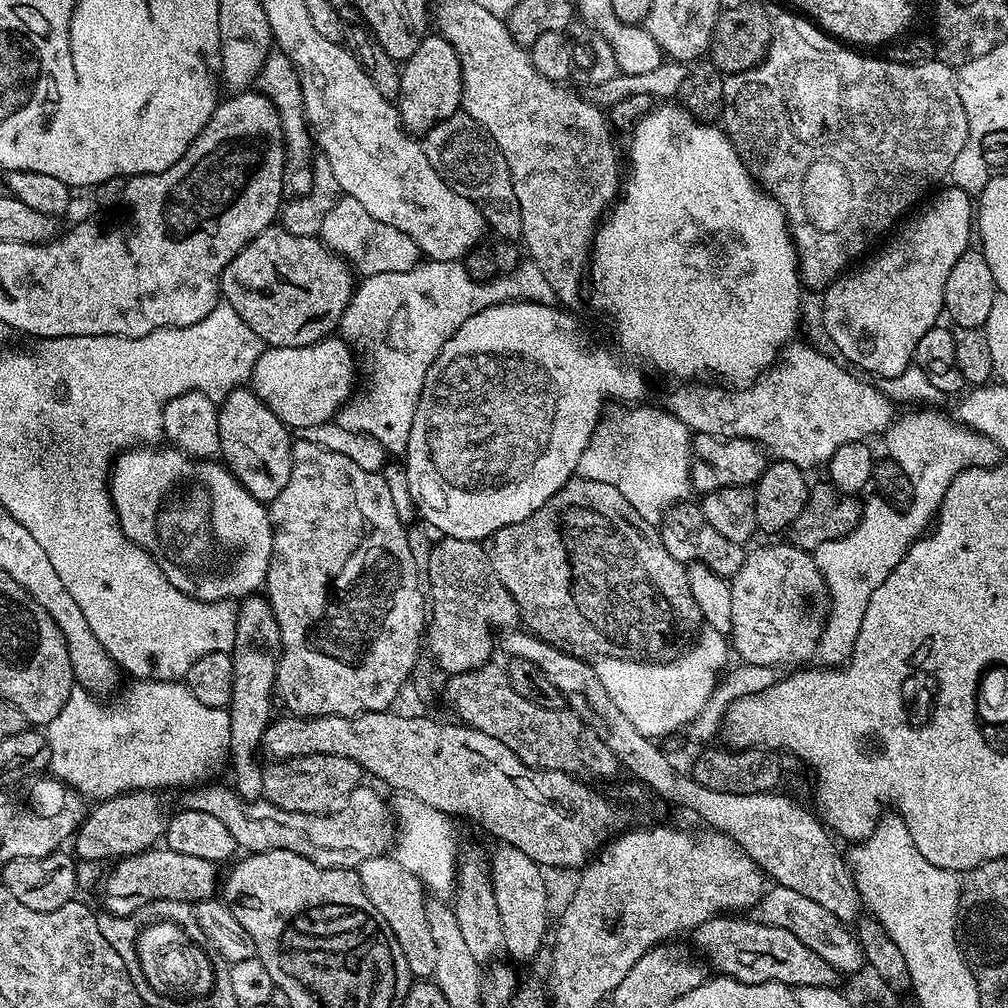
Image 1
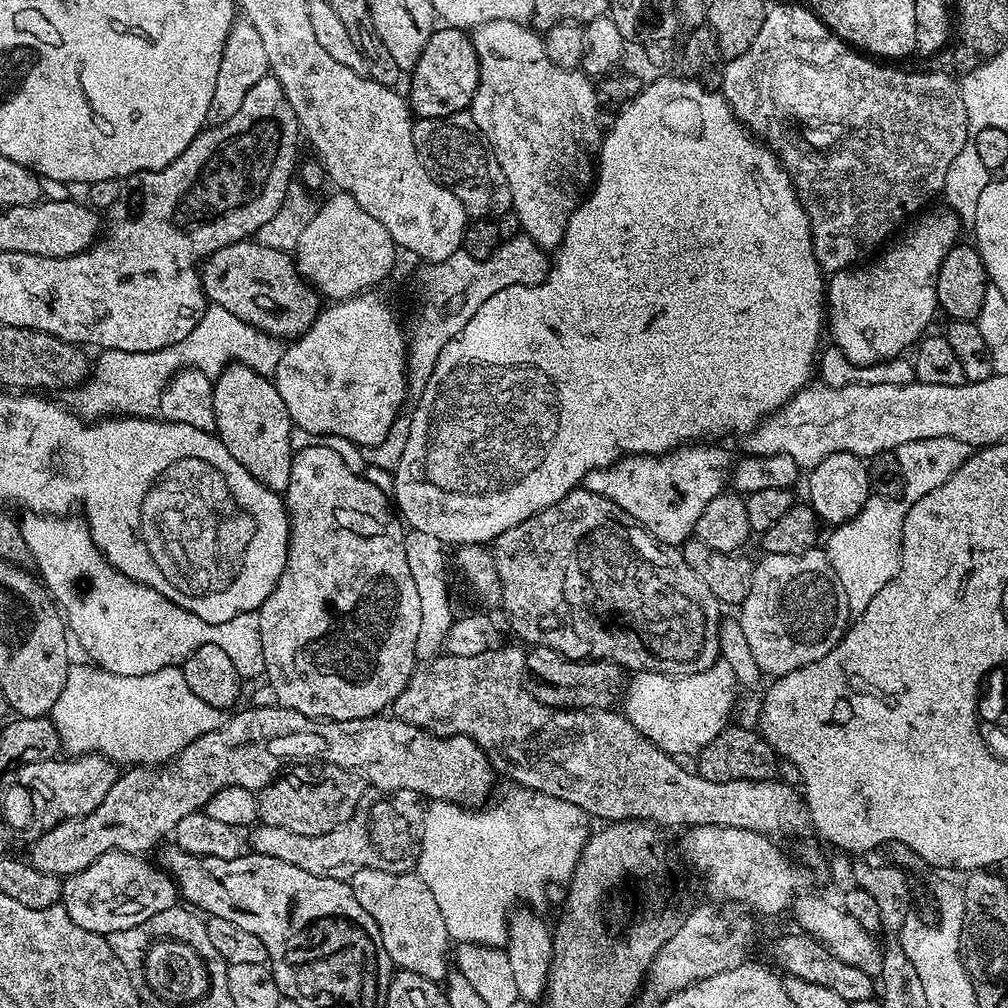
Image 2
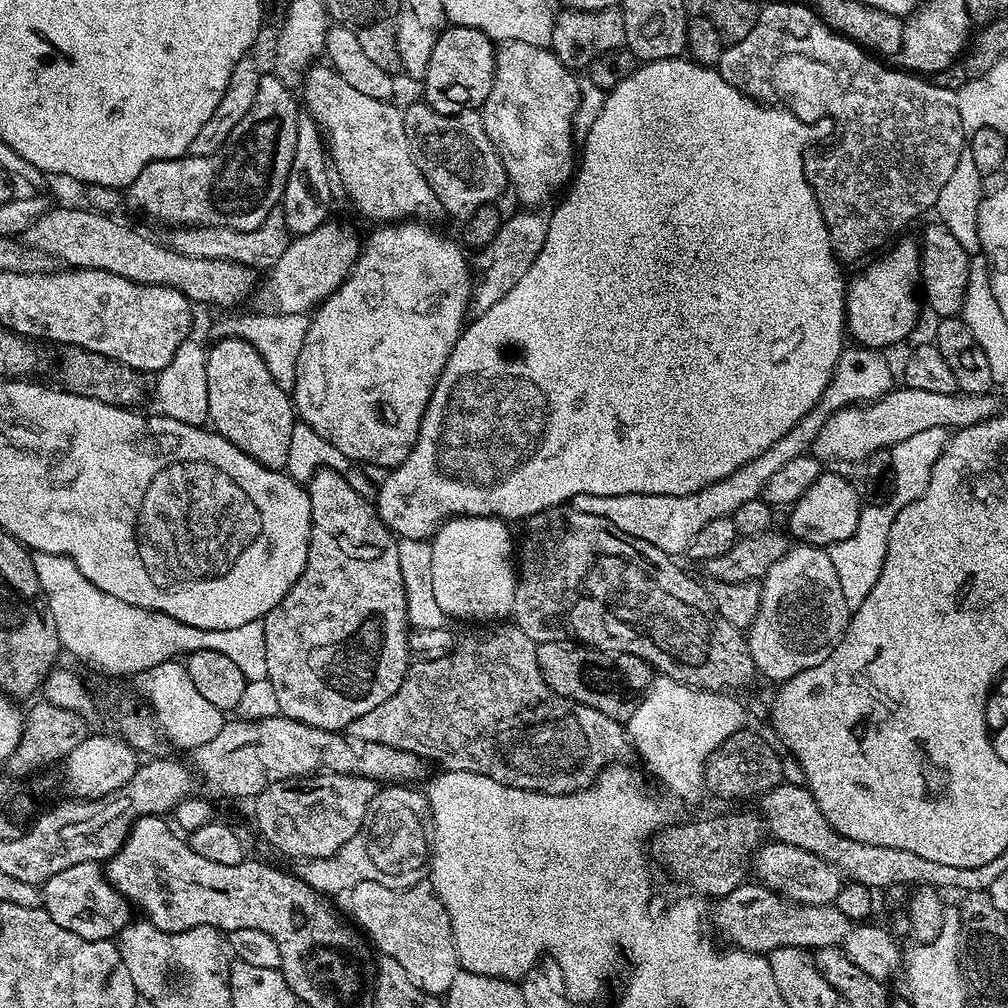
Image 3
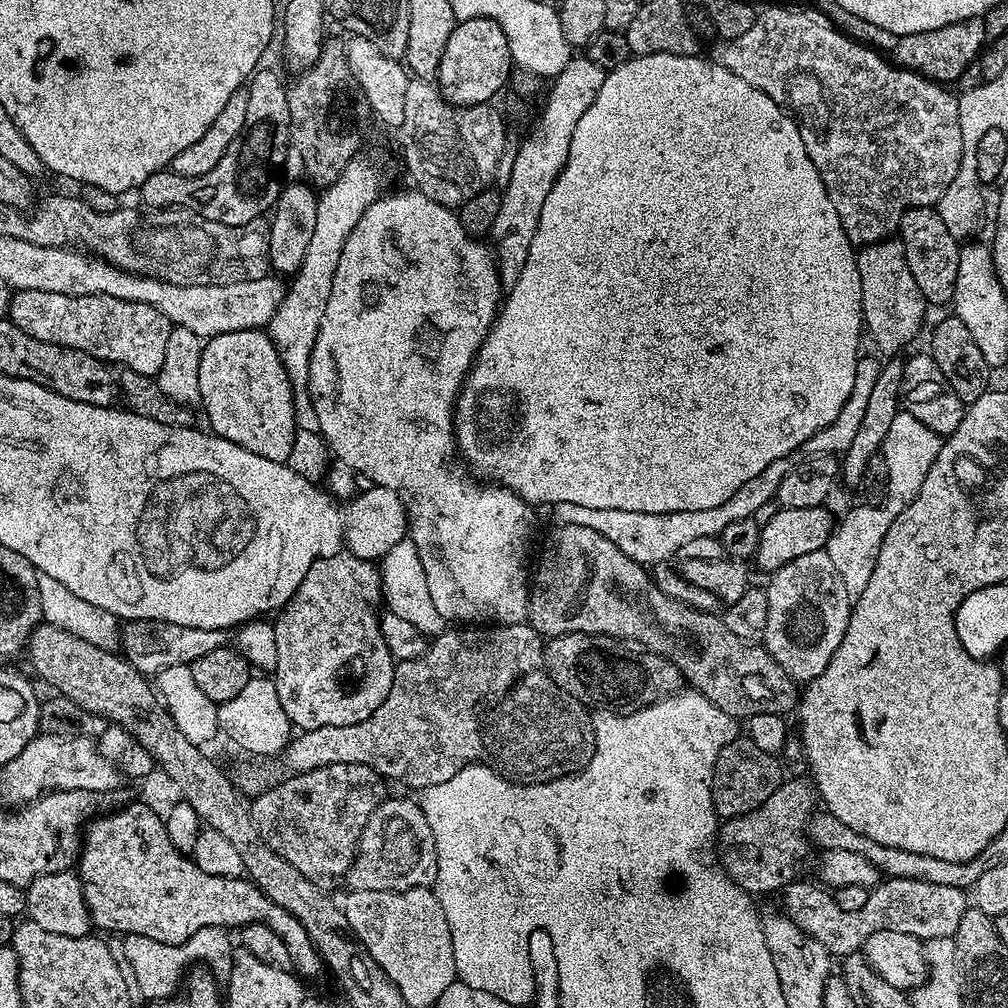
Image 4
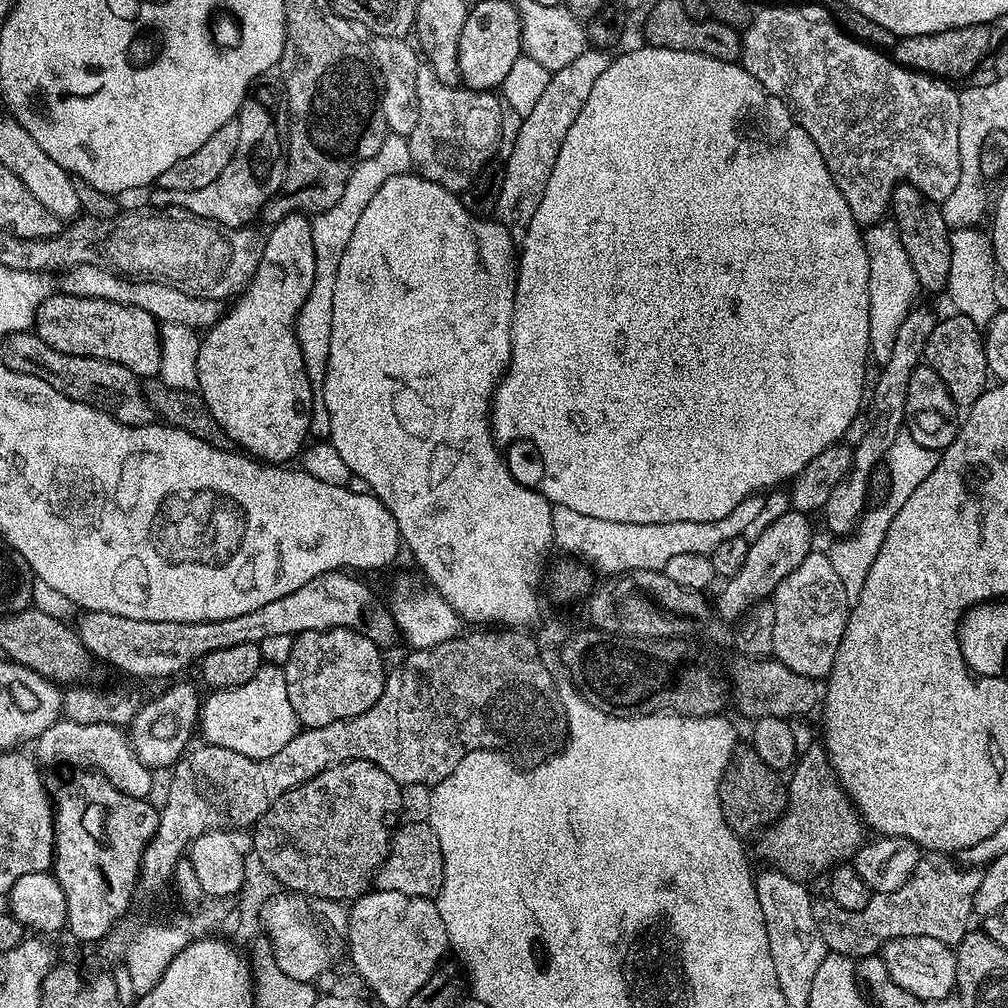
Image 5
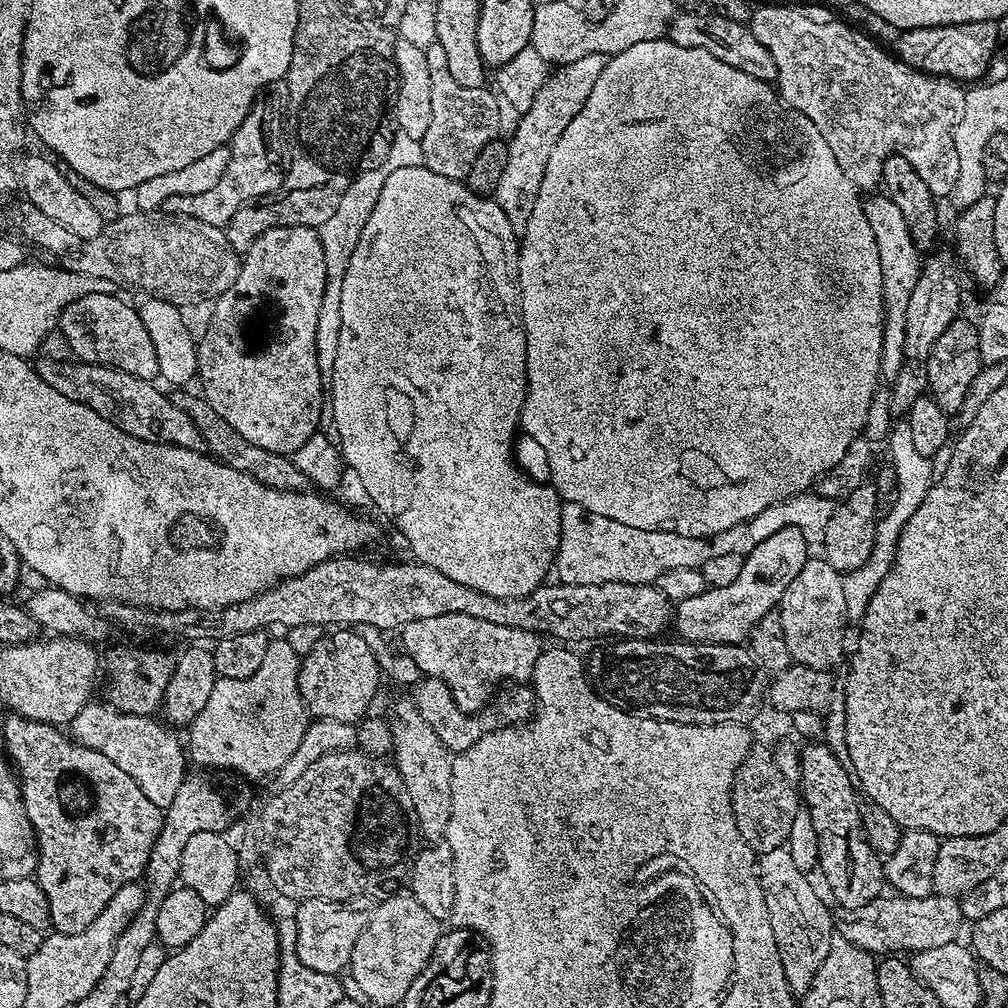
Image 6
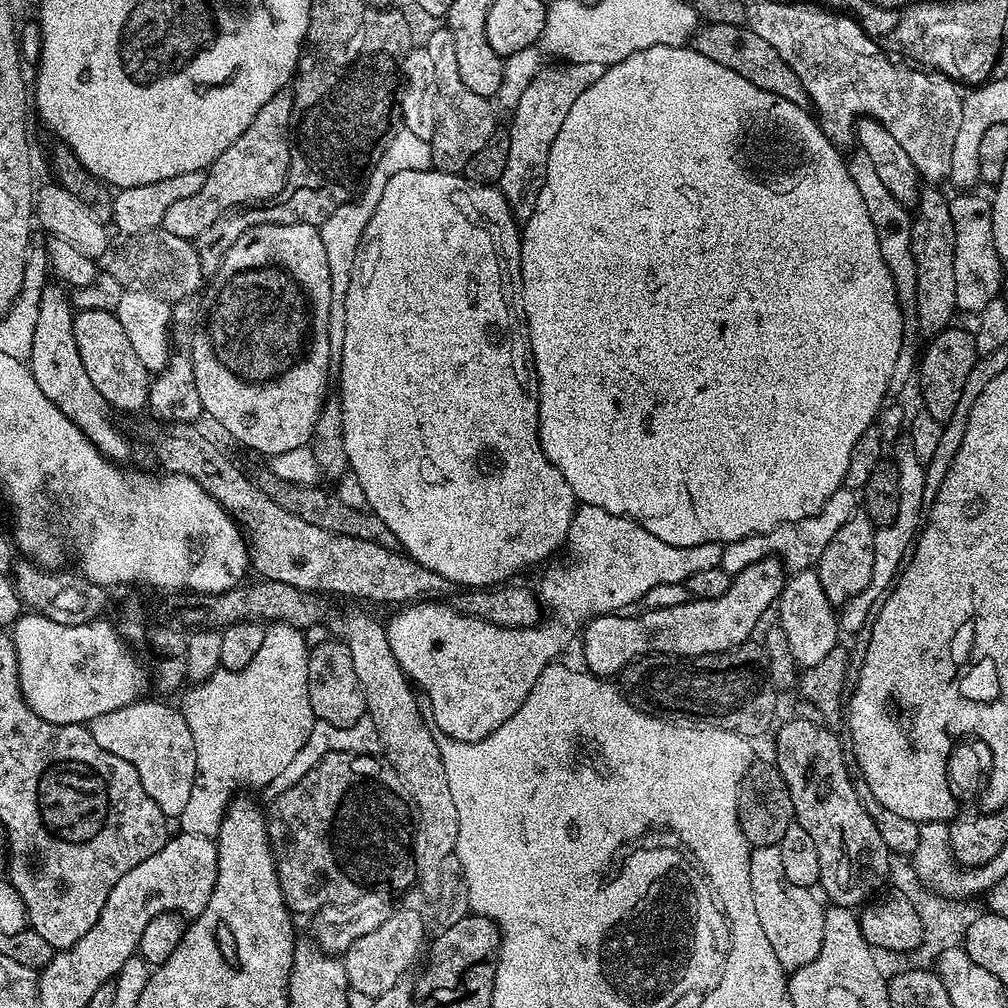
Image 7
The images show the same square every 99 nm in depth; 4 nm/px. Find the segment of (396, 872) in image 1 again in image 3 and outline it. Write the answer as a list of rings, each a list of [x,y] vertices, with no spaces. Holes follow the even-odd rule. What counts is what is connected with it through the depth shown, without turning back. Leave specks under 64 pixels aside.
[[[358,882],[358,886],[347,893],[346,900],[352,907],[351,919],[374,948],[376,943],[377,953],[394,958],[424,992],[437,998],[447,993],[458,971],[456,947],[450,914],[446,914],[446,906],[442,906],[427,883],[421,882],[412,888],[393,888],[391,884]]]

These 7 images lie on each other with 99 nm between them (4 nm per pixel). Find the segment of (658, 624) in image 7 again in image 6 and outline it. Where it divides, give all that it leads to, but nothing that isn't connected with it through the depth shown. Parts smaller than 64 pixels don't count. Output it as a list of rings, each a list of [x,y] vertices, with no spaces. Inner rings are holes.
[[[786,527],[778,530],[775,534],[770,534],[770,538],[765,538],[763,542],[758,542],[754,550],[750,550],[744,556],[742,571],[738,574],[735,582],[730,582],[730,586],[721,588],[709,588],[707,592],[698,594],[698,598],[686,598],[675,605],[676,608],[676,632],[681,641],[689,644],[739,644],[743,645],[747,641],[750,630],[768,612],[773,611],[779,605],[782,594],[786,586],[806,566],[810,558],[808,552],[809,537],[802,534],[802,530],[794,527]]]

